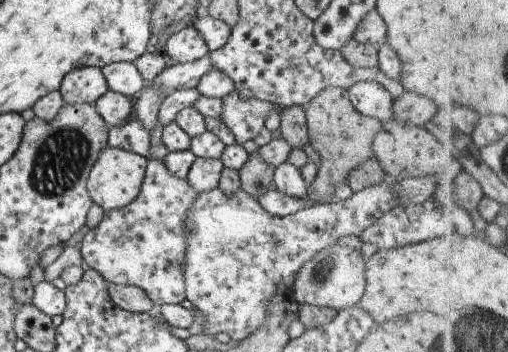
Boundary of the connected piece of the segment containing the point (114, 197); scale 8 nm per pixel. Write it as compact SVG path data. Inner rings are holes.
M105 148L88 175L87 189L93 203L100 205L104 211L128 206L141 191L148 160L137 152L121 148Z

